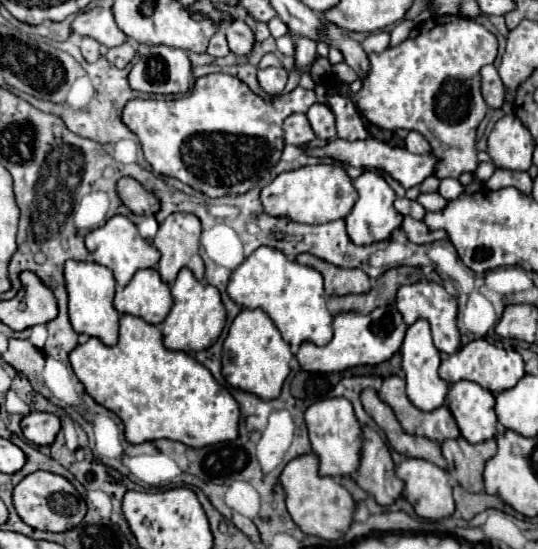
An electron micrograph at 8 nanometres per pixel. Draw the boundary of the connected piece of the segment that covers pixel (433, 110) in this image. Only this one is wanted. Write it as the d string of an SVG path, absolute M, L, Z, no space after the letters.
M433 16L417 24L409 38L399 46L387 48L381 54L369 56L371 72L363 80L363 88L355 94L361 114L377 126L377 116L383 116L383 128L405 128L425 136L431 144L431 154L437 158L435 178L459 178L463 172L473 172L477 166L475 132L487 114L487 104L481 94L481 68L493 64L497 58L497 38L479 22L457 16Z

